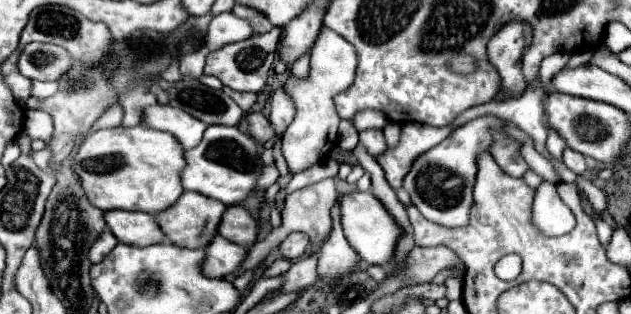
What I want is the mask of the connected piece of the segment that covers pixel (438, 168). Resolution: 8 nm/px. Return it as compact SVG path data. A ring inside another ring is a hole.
M492 114L486 116L478 116L466 124L462 124L460 128L456 128L446 140L442 140L438 146L430 148L428 152L420 154L412 166L410 172L404 176L404 188L412 198L412 204L422 212L424 218L442 224L446 228L460 228L468 224L468 212L470 212L470 204L474 204L472 198L472 190L474 190L474 182L476 182L476 174L478 174L478 156L482 152L490 152L494 140L492 140L492 132L502 132L506 136L510 136L512 140L520 142L520 152L526 160L526 164L540 174L544 180L550 182L560 182L560 176L554 172L552 164L534 150L534 140L522 132L518 126L508 124Z

